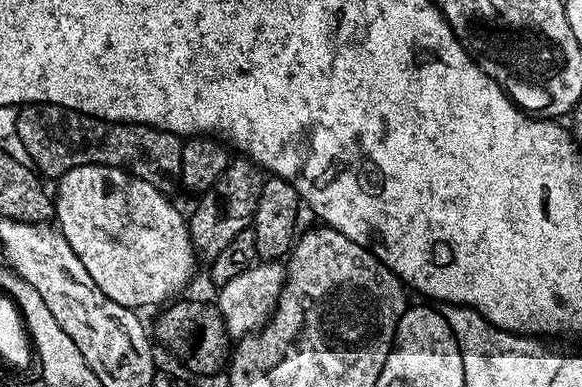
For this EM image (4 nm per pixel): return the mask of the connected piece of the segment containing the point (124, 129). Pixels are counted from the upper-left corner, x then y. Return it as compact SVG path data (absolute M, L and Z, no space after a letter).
M26 104L19 109L17 118L17 134L22 140L35 171L41 177L59 178L65 176L74 166L79 164L97 164L121 168L139 180L150 182L159 192L171 193L172 187L180 184L182 170L182 140L172 132L163 132L150 124L121 124L118 120L99 120L96 116L87 116L81 112L69 112L59 108L57 104Z

